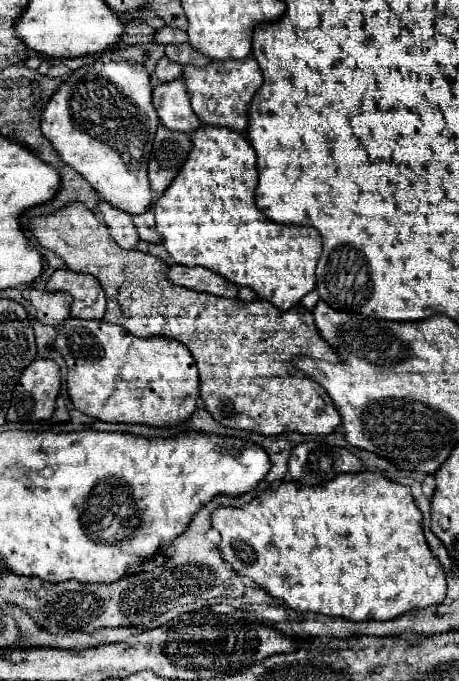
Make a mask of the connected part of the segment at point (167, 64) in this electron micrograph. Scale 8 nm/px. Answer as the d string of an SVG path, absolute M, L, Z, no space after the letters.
M161 58L161 62L157 62L157 66L155 66L155 78L159 82L169 82L169 80L181 78L181 72L183 72L183 66L177 66L169 58Z

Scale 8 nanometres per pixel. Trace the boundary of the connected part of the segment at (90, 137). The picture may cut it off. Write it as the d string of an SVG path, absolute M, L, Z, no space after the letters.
M95 60L93 64L77 68L59 86L41 116L41 132L49 138L61 160L77 170L105 202L129 214L141 214L153 204L153 192L147 180L147 162L155 130L159 126L159 116L151 104L151 90L151 76L141 64L125 60Z

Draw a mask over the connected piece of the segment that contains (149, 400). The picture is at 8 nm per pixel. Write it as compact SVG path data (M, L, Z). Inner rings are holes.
M67 318L59 326L55 348L67 362L67 392L77 410L105 422L173 426L187 420L199 398L199 374L189 350L173 338L137 338L119 324Z

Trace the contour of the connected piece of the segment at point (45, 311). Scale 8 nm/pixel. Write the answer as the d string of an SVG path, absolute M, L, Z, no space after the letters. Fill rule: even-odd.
M25 288L23 298L35 308L37 318L45 324L59 326L67 316L73 298L65 292L49 292L49 290L37 290L37 288Z

